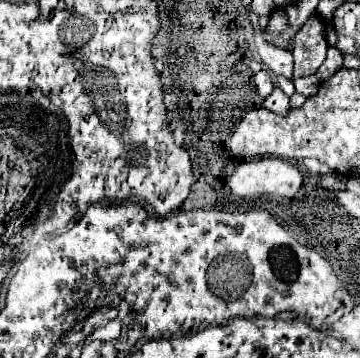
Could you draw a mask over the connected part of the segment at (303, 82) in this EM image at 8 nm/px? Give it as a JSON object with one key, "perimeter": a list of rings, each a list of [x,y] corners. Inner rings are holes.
{"perimeter":[[[311,75],[294,79],[294,86],[296,92],[309,98],[317,93],[320,82],[315,75]]]}

